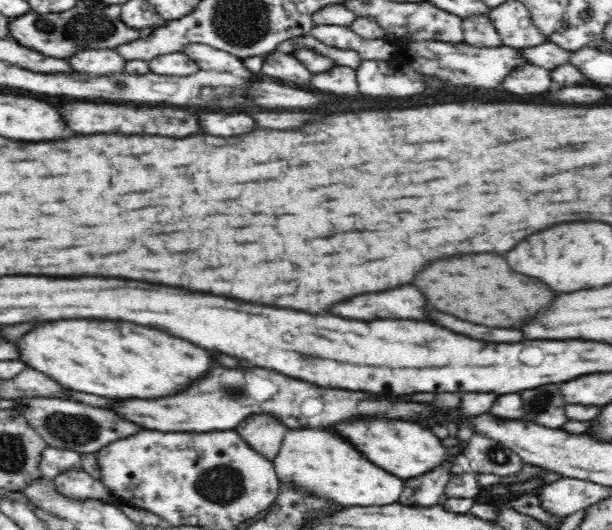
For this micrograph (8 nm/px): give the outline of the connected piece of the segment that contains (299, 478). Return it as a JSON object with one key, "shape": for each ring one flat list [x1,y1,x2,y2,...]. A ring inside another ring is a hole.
{"shape":[[289,429,284,435,280,449,276,457,271,460,274,464,274,471,277,473,281,483,289,483,292,487,297,487,304,493,323,497,328,501,338,503,342,506,368,506,368,505,388,505,399,501,404,484,403,479,392,475,377,465,372,465,364,455,360,455,350,443,340,439,338,435,322,429]]}

